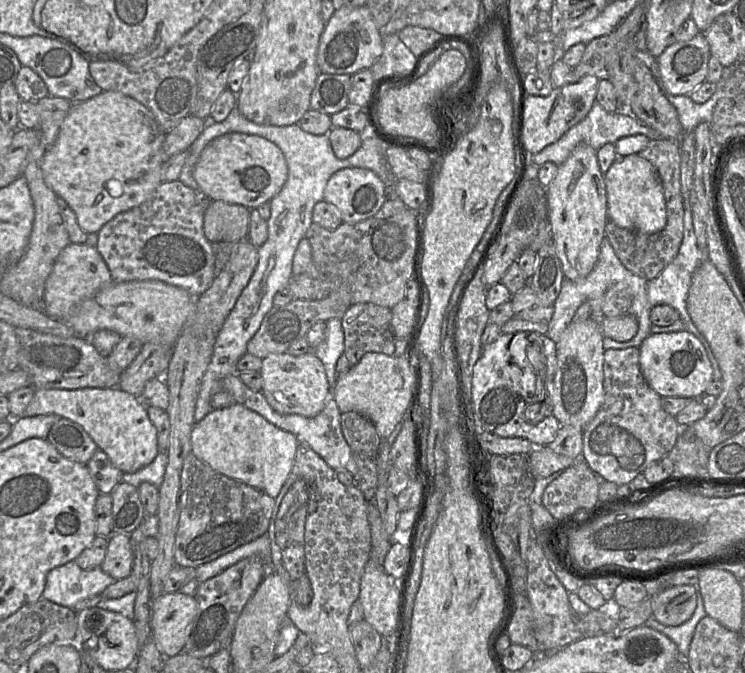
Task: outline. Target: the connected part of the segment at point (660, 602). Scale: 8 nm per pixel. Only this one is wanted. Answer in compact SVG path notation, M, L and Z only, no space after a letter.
M694 585L669 587L651 598L652 617L665 626L679 626L693 615L696 608Z

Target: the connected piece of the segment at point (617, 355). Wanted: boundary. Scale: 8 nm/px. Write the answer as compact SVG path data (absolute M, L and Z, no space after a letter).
M638 347L608 349L604 352L603 388L604 401L595 417L584 427L583 459L589 468L600 474L606 481L617 486L628 484L653 462L671 454L681 434L681 426L674 416L667 413L661 405L659 396L645 381L639 365Z

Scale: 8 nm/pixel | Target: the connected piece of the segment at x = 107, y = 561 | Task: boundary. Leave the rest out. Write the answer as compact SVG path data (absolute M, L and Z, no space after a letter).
M116 533L108 537L108 546L101 569L115 580L128 577L132 571L132 549L129 533Z

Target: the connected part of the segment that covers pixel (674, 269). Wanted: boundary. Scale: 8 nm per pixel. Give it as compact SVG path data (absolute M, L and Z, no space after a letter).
M686 195L683 199L684 207L684 225L683 225L683 238L680 244L676 257L664 268L664 270L654 279L647 281L647 297L652 306L663 304L669 305L676 309L680 315L680 319L686 325L686 331L691 331L692 334L699 339L703 344L708 358L713 368L713 380L721 380L722 374L716 358L713 355L712 349L704 337L704 335L697 329L687 311L687 296L691 285L693 273L699 264L707 258L707 252L702 252L696 244L696 236L694 233L692 210L690 204L690 196Z

